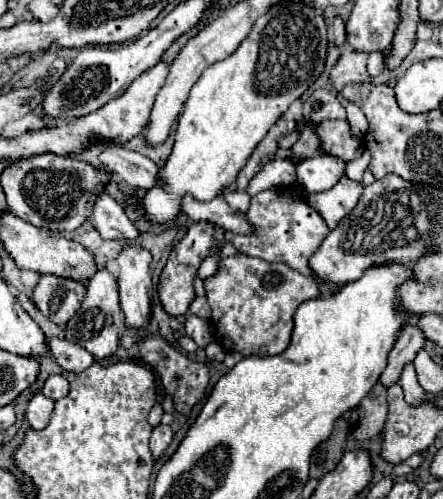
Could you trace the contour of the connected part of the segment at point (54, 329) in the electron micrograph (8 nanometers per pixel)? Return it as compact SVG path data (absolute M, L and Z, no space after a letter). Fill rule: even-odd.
M19 293L17 299L19 299L19 303L23 305L23 309L29 313L29 317L43 329L43 333L45 333L47 337L59 337L59 339L65 337L65 331L63 331L61 327L57 327L53 321L47 321L47 317L43 317L43 315L39 313L39 309L33 305L33 301L29 301L23 293Z

